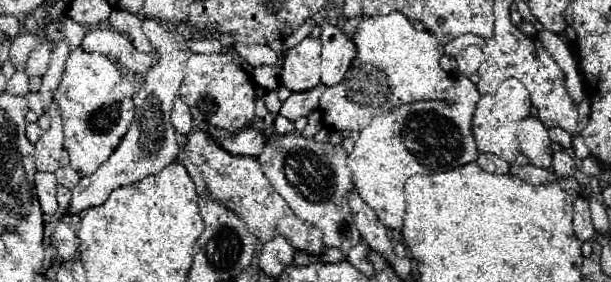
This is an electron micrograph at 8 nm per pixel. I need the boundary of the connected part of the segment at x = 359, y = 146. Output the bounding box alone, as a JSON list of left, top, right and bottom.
[347,76,481,230]

